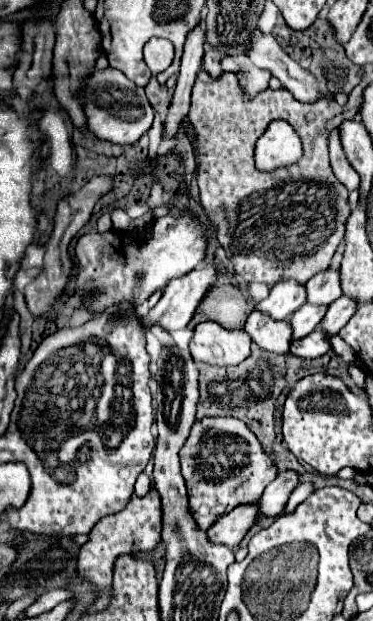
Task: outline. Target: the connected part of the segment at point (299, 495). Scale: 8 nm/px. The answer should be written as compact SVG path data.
M301 482L295 490L293 490L293 494L291 494L291 498L289 498L289 502L287 502L287 508L285 508L285 512L289 512L289 510L295 510L303 500L307 500L311 494L315 492L315 486L311 484L311 482Z

